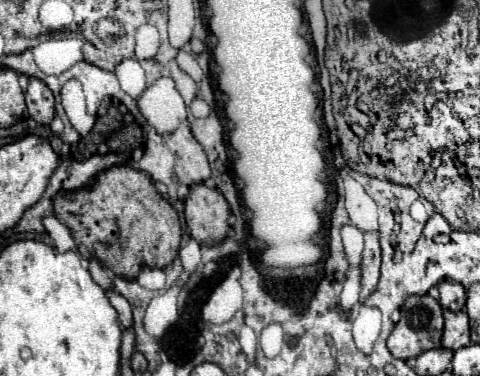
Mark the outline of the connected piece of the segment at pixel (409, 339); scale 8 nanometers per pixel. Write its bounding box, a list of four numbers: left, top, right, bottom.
[388,294,442,360]

